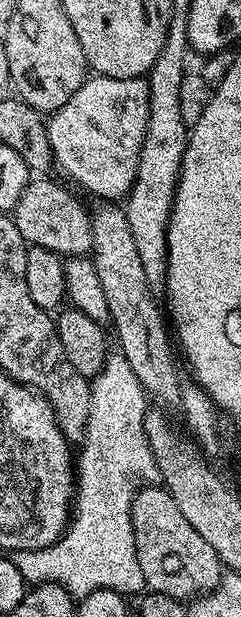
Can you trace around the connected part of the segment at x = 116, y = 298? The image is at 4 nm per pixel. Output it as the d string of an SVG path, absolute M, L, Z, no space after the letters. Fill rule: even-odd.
M98 200L93 204L95 206L92 206L90 215L92 261L105 299L108 300L110 322L120 344L119 351L128 360L153 407L163 412L171 412L172 409L175 411L182 404L182 378L178 376L172 352L174 346L163 309L161 312L155 303L155 295L152 294L144 268L141 267L127 214L119 203L110 200Z

